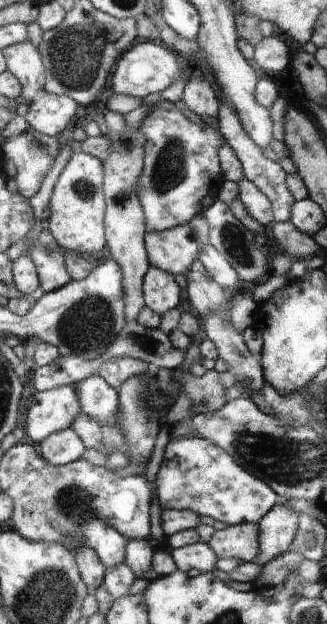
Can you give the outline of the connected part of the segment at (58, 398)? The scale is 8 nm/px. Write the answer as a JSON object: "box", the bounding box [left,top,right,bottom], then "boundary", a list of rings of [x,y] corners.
{"box":[25,386,80,443],"boundary":[[[73,386],[37,392],[27,409],[25,435],[34,443],[41,443],[51,433],[71,427],[80,411],[80,400]]]}

